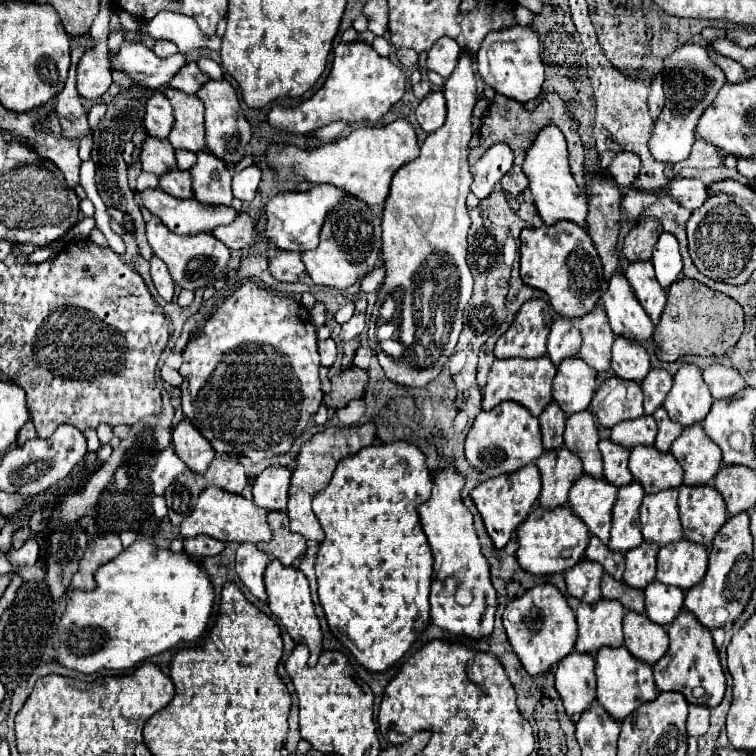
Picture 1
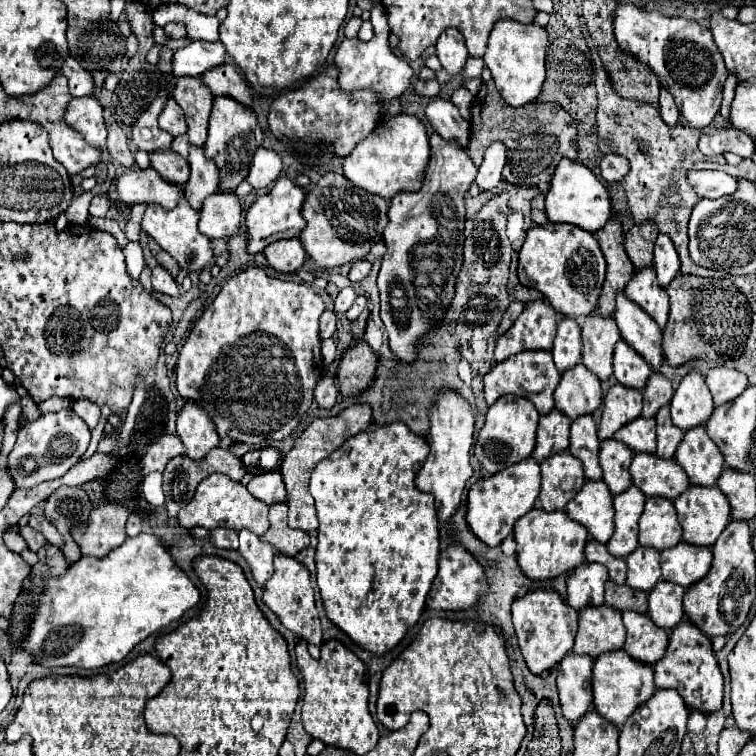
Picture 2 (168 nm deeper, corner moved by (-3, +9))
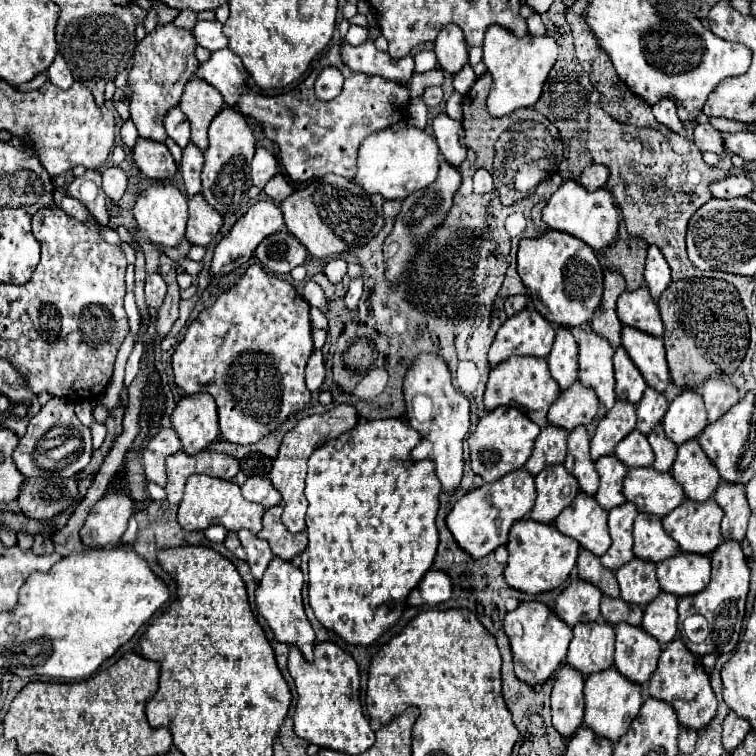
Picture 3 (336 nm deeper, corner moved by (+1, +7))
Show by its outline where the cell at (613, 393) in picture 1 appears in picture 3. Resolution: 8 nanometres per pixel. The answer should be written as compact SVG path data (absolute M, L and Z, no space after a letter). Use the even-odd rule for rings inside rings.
M616 400L608 414L598 422L596 434L590 440L590 454L594 460L612 454L614 446L634 430L636 426L636 406L626 400Z

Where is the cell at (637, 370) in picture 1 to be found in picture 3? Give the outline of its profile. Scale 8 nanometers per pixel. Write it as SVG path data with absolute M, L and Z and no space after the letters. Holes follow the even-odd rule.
M618 346L614 354L614 376L616 376L616 398L638 404L646 388L646 380L642 378L640 370L634 366L634 362L630 360L630 356L622 346Z

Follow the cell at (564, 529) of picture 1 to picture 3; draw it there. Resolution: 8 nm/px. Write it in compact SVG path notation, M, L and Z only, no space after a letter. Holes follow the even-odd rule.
M522 518L510 528L506 548L510 552L504 570L506 582L510 584L510 588L530 594L548 592L562 586L568 580L572 568L576 566L576 558L580 552L580 544L574 538L558 532L554 524L542 524L530 518Z

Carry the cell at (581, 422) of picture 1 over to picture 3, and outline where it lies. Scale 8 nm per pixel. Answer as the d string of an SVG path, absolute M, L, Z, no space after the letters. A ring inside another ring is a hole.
M584 426L574 428L568 436L568 456L564 466L568 468L570 474L578 478L580 490L586 494L594 494L598 490L600 476L594 468L594 460L590 458L590 436Z

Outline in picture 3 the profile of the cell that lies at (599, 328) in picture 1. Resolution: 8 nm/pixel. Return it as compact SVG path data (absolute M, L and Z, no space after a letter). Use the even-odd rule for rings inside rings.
M590 328L578 330L578 346L580 346L578 380L584 386L594 388L600 402L606 408L614 406L616 400L614 370L612 370L614 348L606 342L606 338L598 336Z

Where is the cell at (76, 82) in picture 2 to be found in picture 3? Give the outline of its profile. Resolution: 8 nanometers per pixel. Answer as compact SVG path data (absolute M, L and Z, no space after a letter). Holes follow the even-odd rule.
M58 54L56 60L52 62L50 70L46 70L46 76L48 76L56 86L60 86L60 88L64 88L64 90L68 90L68 88L74 84L72 72L70 72L70 68L66 66L66 62L64 62L64 58L62 58L60 54Z

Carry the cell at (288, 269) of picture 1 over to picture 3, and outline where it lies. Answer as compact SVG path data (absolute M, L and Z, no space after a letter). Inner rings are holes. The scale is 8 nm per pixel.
M276 232L270 234L258 248L256 258L262 262L264 268L268 268L274 274L288 274L292 268L306 262L306 248L288 232Z

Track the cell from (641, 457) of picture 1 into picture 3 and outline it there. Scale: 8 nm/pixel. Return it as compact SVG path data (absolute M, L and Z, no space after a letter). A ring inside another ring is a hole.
M630 468L624 478L624 496L640 512L664 518L682 504L684 490L670 472L662 474L654 468Z

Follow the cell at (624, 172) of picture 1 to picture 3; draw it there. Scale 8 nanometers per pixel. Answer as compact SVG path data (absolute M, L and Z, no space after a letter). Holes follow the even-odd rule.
M592 164L592 166L584 168L578 182L582 182L582 186L594 190L594 188L604 188L608 184L608 178L610 178L610 170L604 164Z

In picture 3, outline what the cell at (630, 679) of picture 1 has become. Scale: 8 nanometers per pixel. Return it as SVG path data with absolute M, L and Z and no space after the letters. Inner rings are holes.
M612 666L608 670L590 674L586 678L584 686L584 698L586 698L586 710L584 710L584 724L592 728L598 736L604 736L612 742L616 742L628 728L630 722L640 712L644 698L642 698L642 684L626 680L618 670Z

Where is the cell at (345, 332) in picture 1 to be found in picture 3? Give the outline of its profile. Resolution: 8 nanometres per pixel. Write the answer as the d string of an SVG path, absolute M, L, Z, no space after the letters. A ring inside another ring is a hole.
M356 278L356 280L350 282L350 288L348 288L348 292L346 292L346 298L344 298L346 308L348 308L348 310L356 310L360 296L362 296L362 278Z

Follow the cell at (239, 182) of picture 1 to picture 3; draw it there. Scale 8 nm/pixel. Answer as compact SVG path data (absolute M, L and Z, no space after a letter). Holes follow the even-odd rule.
M258 148L256 154L254 154L254 158L252 158L250 168L252 168L250 170L252 184L262 190L266 186L266 182L278 172L278 162L276 162L276 158L268 150Z

